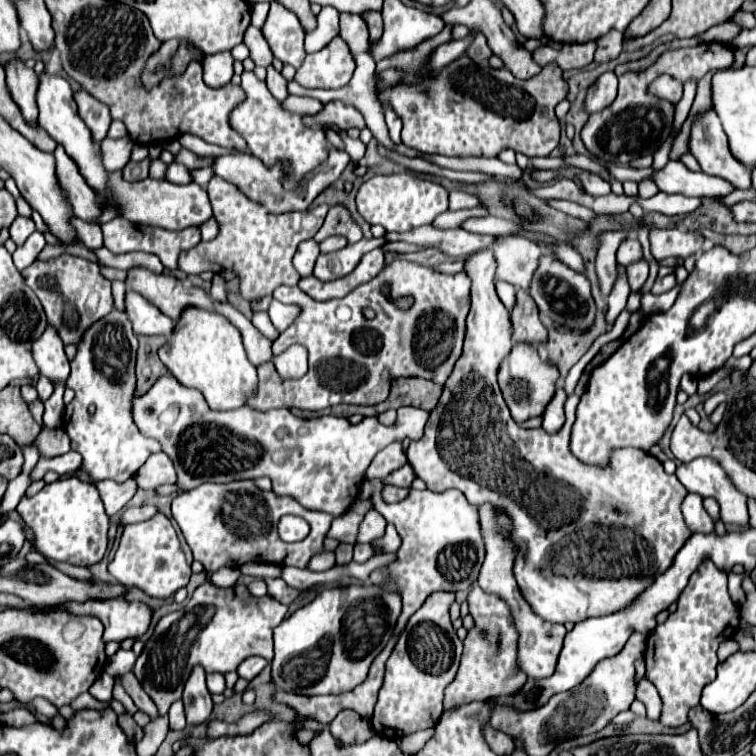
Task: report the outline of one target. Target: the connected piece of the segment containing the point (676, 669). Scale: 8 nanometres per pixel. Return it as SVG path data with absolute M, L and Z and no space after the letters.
M711 560L701 562L691 574L677 604L677 610L649 634L651 642L645 654L647 678L655 684L663 702L659 716L663 726L687 722L687 710L699 704L703 686L715 680L719 642L733 638L739 628L739 610L727 592L727 574L719 572Z

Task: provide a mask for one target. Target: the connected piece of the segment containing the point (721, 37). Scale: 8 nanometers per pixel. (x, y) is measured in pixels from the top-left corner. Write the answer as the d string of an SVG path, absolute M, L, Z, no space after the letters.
M725 22L725 24L719 24L719 26L711 26L709 30L697 34L697 38L701 42L729 42L731 38L735 38L737 34L741 32L739 26L735 26L733 22Z

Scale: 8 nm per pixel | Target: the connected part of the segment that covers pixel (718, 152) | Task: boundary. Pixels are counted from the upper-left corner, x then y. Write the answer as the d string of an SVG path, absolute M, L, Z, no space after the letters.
M713 108L699 112L693 118L689 152L695 156L705 174L721 176L723 180L743 190L751 188L751 172L731 154L727 146L727 136Z

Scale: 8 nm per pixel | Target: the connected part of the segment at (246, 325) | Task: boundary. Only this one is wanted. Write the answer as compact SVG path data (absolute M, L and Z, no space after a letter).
M213 301L213 306L217 313L231 320L241 330L245 352L255 366L271 360L271 340L267 340L241 312L227 303Z

